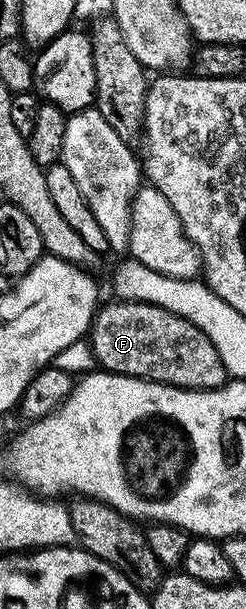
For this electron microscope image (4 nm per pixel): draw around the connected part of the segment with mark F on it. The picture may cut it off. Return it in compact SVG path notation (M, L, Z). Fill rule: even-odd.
M113 302L107 307L106 304L99 306L88 332L90 353L101 370L189 391L215 391L228 381L226 366L220 353L216 353L216 345L212 345L192 321L160 309L160 305Z

